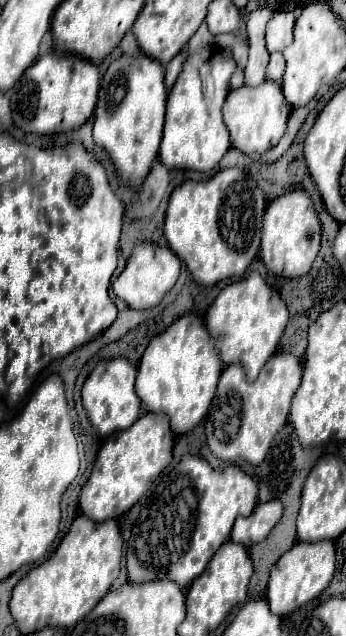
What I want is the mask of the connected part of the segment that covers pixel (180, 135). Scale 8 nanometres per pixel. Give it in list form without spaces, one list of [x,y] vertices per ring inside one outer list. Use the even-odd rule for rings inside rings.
[[[204,49],[192,55],[172,87],[166,105],[164,137],[160,143],[160,161],[168,169],[214,169],[230,149],[230,133],[222,121],[222,105],[228,95],[228,79],[234,73],[234,59],[226,59],[216,49]]]

